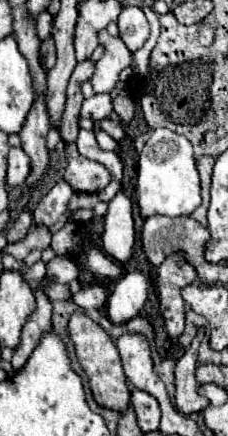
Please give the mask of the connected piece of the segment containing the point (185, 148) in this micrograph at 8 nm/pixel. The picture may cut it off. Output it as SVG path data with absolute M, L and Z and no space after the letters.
M159 127L153 131L139 155L137 203L143 217L191 215L201 205L199 171L195 167L193 147L185 135L179 135L167 127Z

